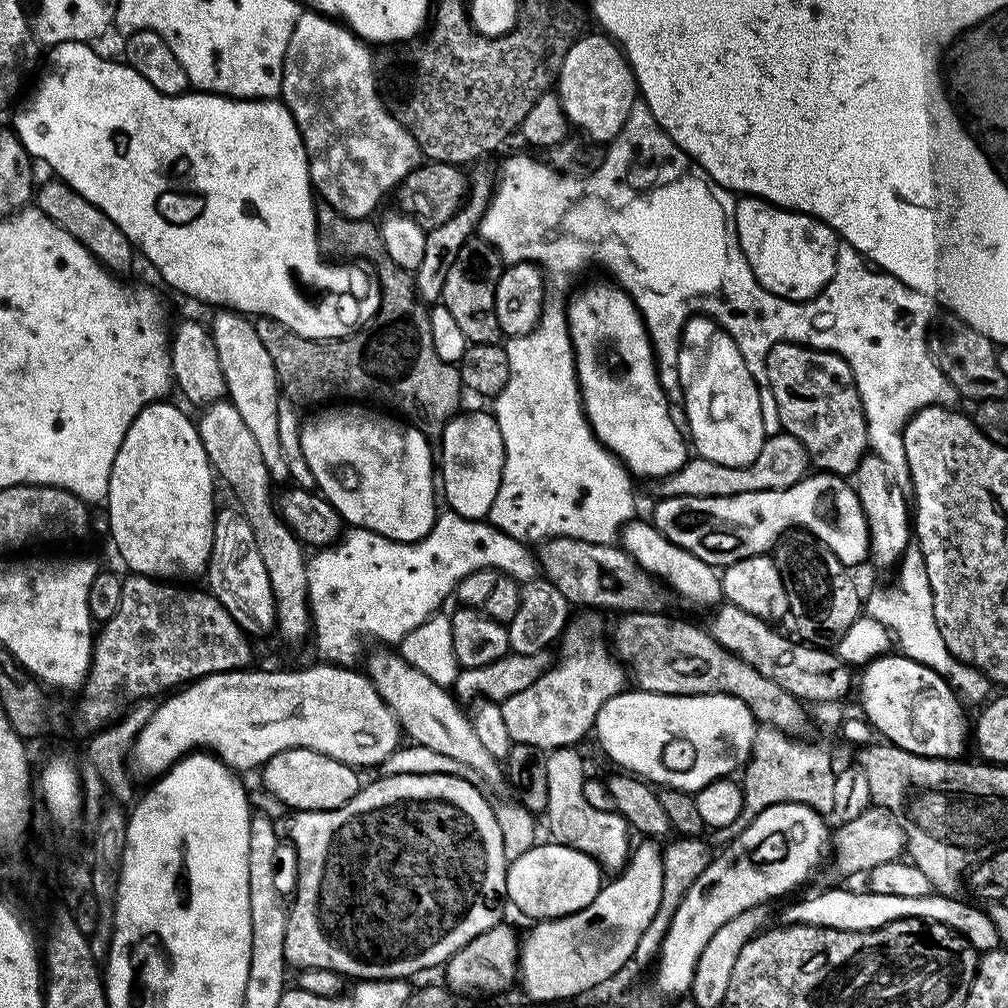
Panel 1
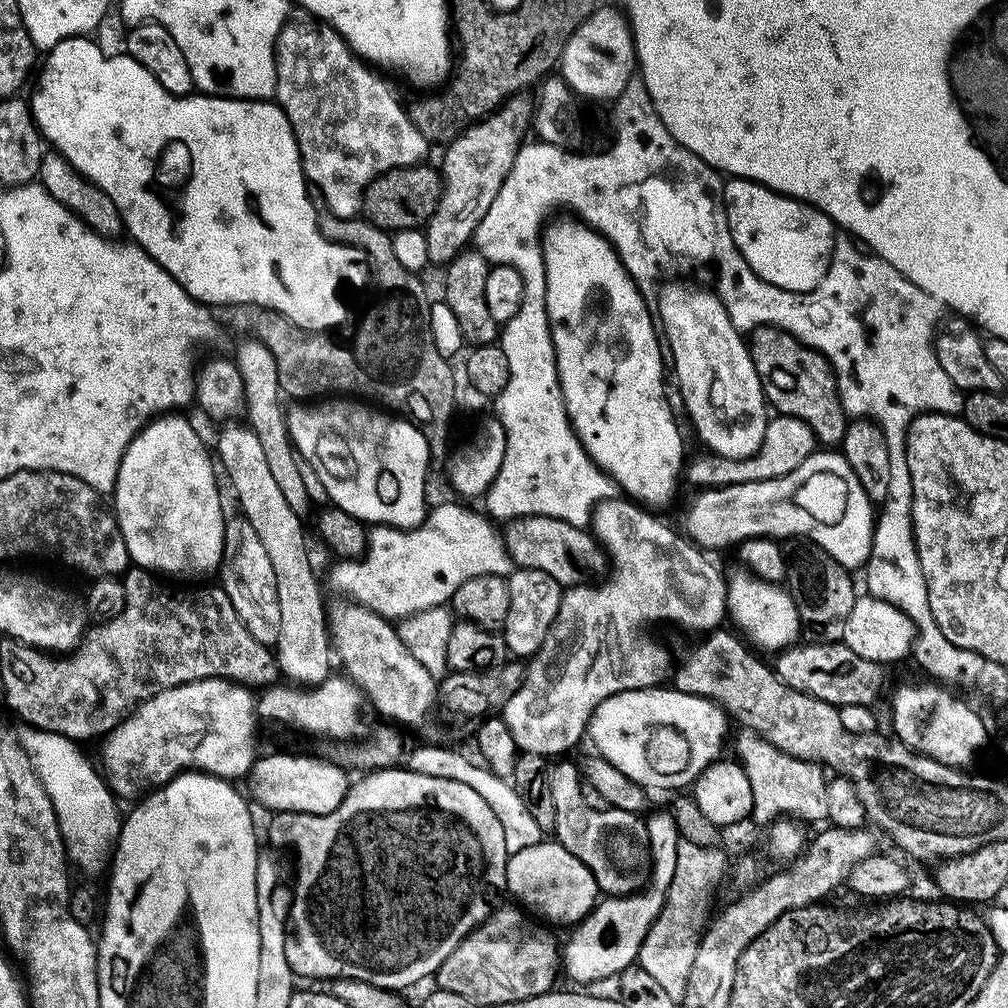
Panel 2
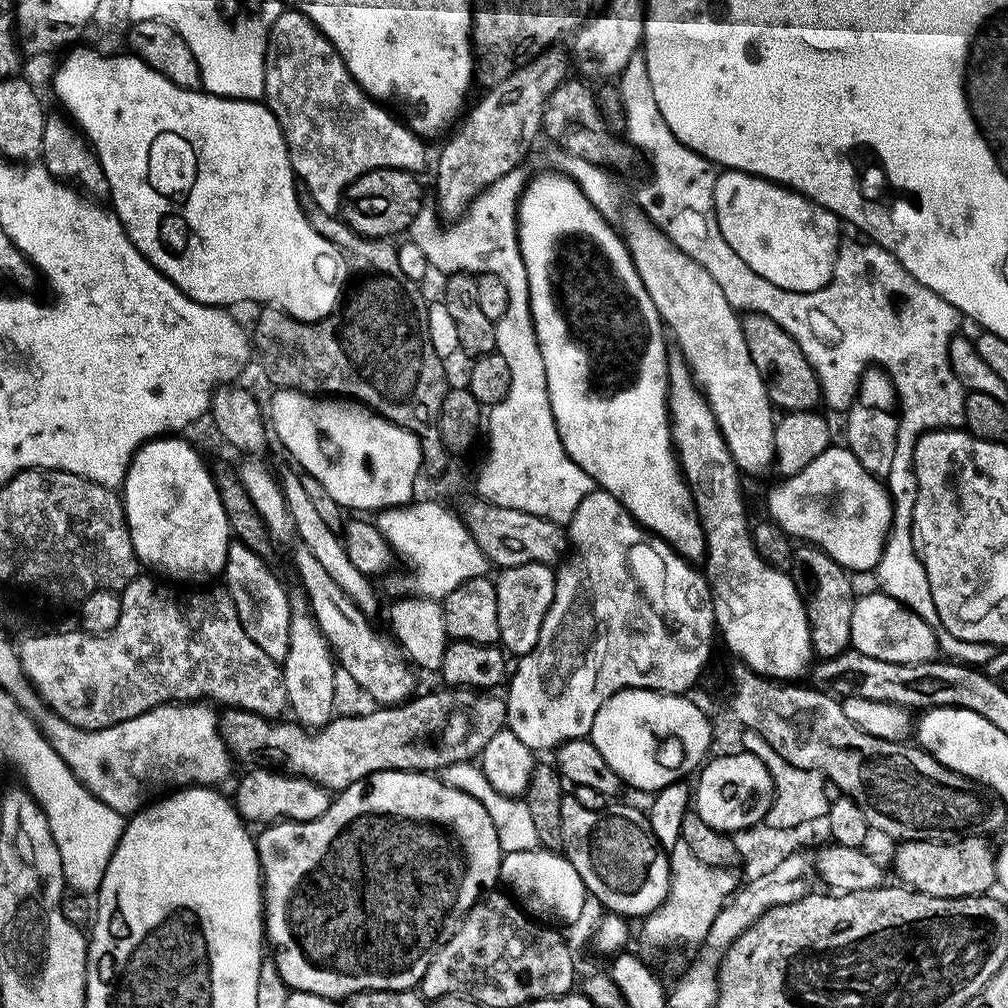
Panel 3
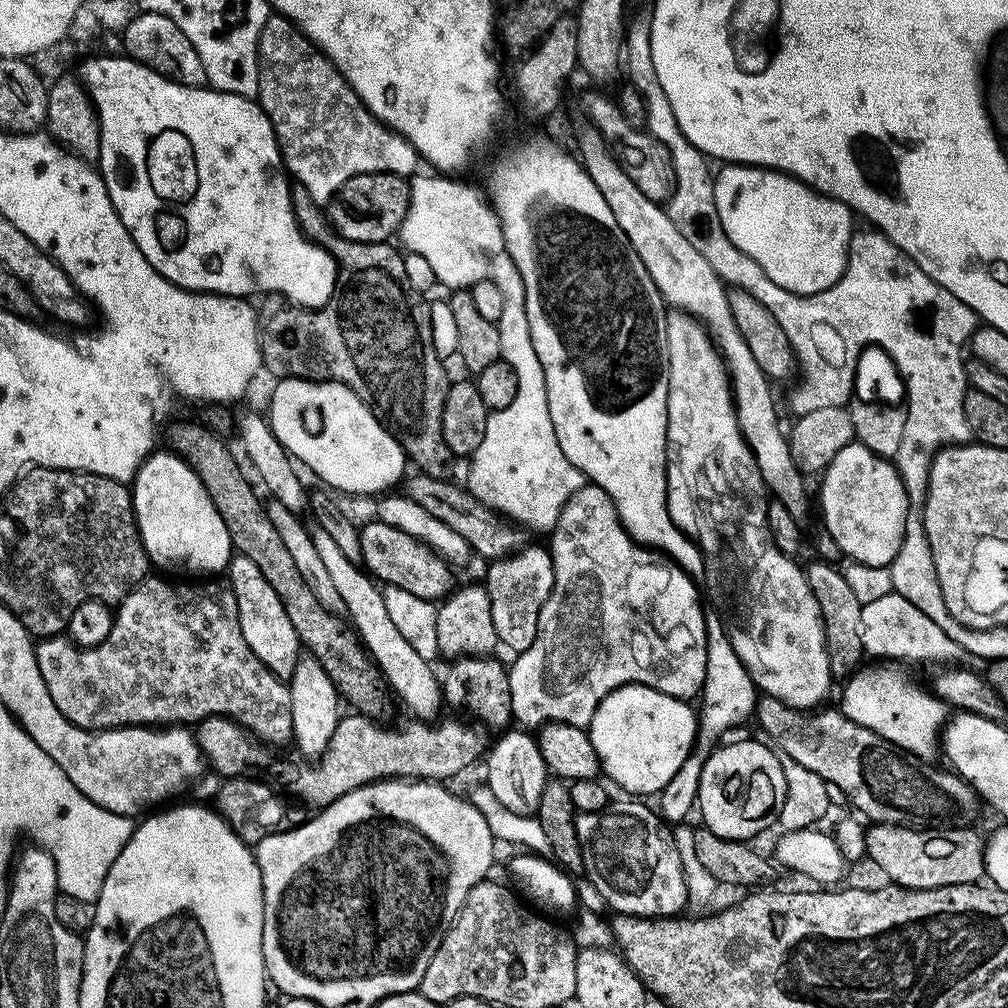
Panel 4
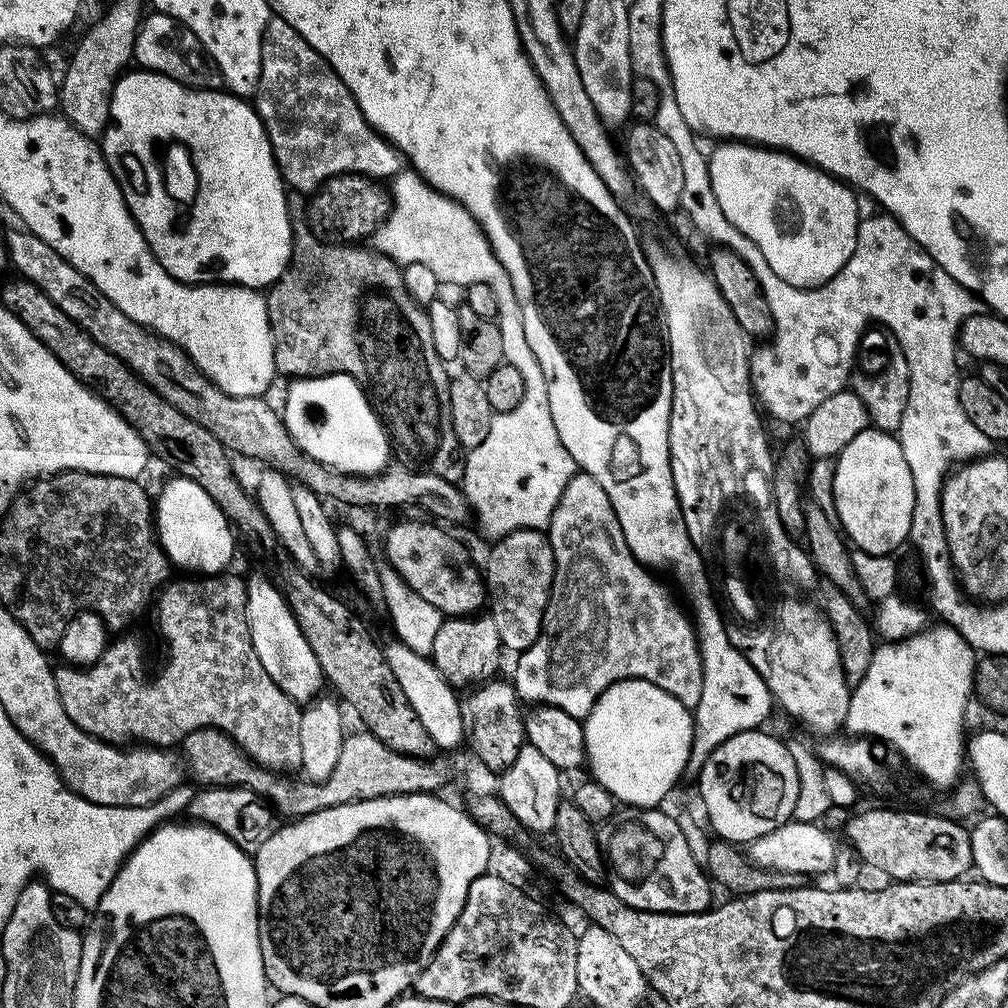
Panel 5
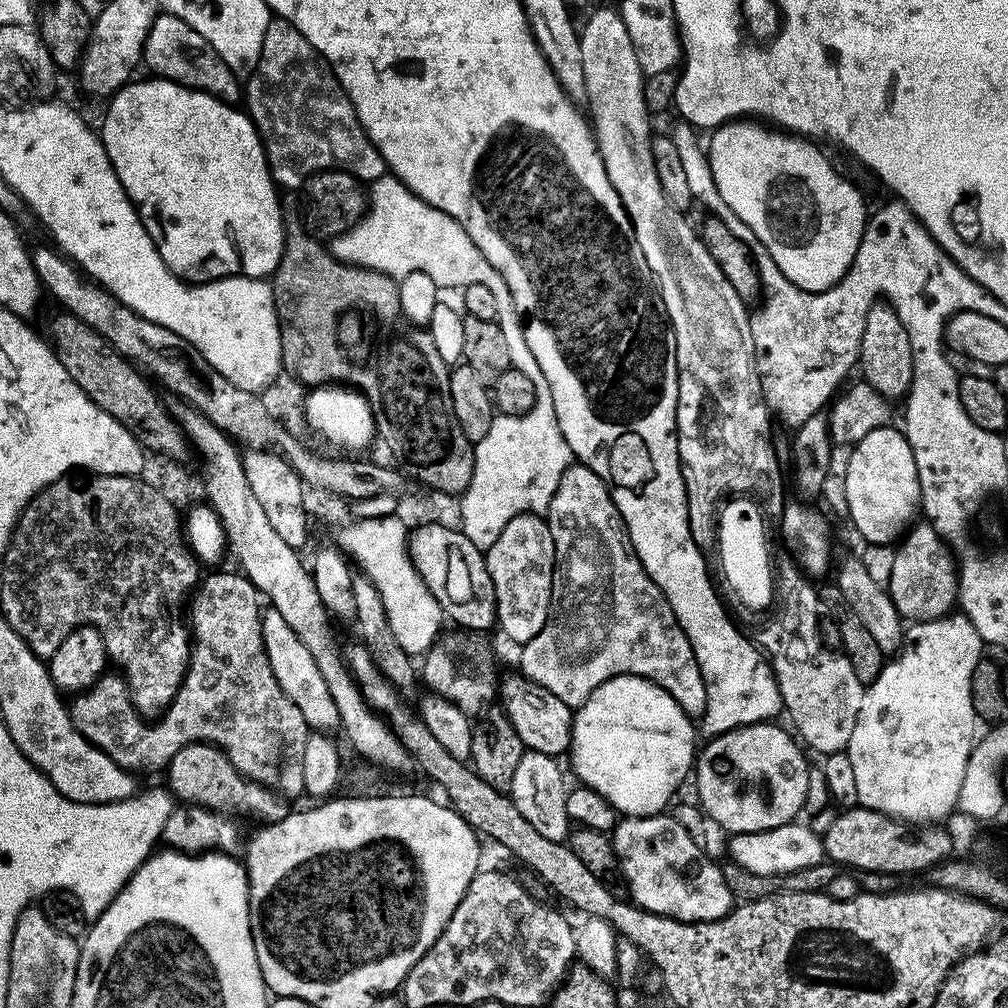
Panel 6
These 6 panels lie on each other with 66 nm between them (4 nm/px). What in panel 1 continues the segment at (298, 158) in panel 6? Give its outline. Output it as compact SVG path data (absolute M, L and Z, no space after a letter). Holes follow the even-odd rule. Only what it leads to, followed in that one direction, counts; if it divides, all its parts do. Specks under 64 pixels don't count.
M311 10L301 11L300 16L294 22L294 30L290 34L290 40L286 46L286 54L284 55L282 86L280 87L279 99L290 110L290 114L300 131L300 137L308 155L308 173L312 179L312 187L315 195L323 203L332 206L343 219L345 216L348 222L364 222L364 219L377 206L380 198L388 190L390 192L408 173L414 171L415 168L419 168L422 164L422 153L418 142L395 120L392 113L388 111L388 105L385 104L384 97L380 95L380 90L376 82L373 49L365 41L361 40L360 37L352 33L352 29L347 24L331 16L325 16L323 12L314 12Z

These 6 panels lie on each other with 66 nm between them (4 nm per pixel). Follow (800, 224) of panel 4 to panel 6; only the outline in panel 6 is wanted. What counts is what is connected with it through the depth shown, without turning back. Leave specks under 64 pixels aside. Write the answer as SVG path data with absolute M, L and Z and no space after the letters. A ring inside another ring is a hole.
M748 118L733 119L727 124L719 125L713 132L716 133L712 136L712 145L707 145L706 151L714 182L718 186L718 194L722 194L722 202L726 202L726 206L756 236L762 236L772 246L769 251L770 257L794 286L808 292L822 292L834 287L846 274L854 262L855 254L858 253L858 228L828 228L820 232L812 246L806 246L804 250L784 248L768 240L762 208L764 182L768 182L770 176L778 172L780 150L784 150L784 139L789 133Z

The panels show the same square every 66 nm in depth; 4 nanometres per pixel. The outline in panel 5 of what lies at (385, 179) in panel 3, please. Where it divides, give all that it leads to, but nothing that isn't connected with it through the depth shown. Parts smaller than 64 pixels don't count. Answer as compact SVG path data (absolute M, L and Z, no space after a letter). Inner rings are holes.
M344 173L332 176L320 185L313 195L314 206L309 205L307 217L320 222L324 229L335 232L346 242L360 242L369 239L376 232L377 226L388 216L391 208L389 193L377 185L377 181L356 173Z

